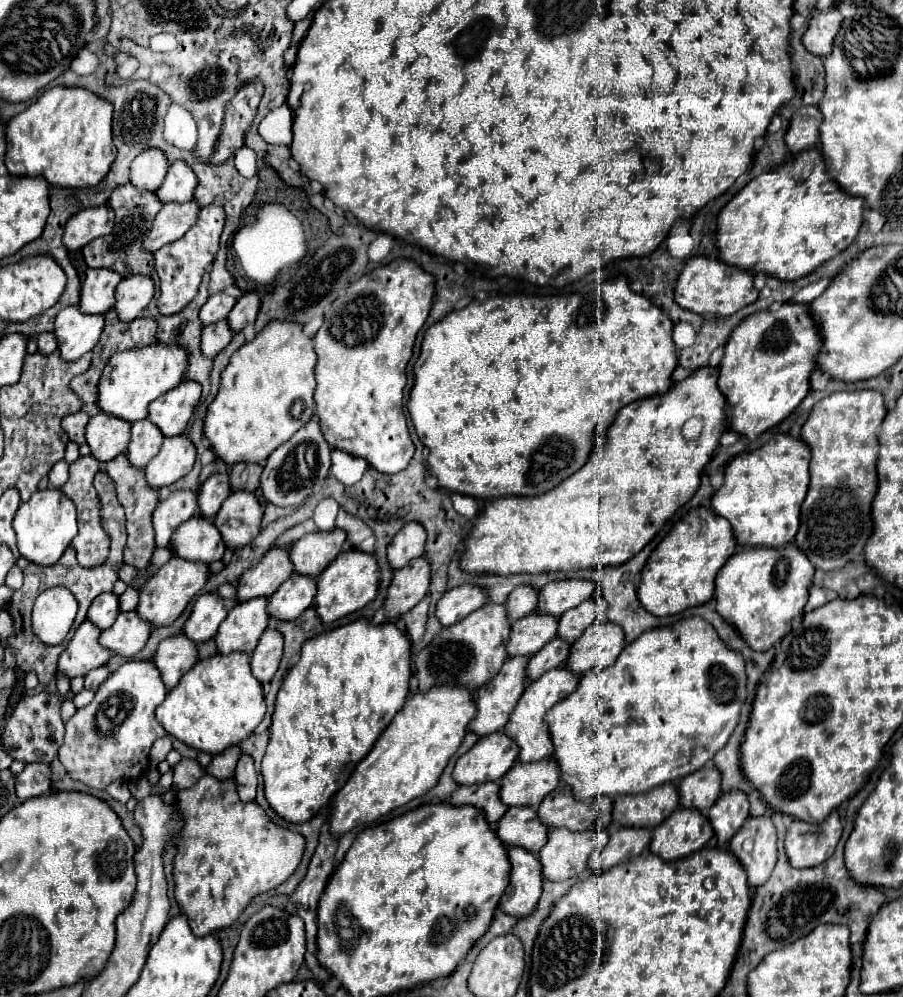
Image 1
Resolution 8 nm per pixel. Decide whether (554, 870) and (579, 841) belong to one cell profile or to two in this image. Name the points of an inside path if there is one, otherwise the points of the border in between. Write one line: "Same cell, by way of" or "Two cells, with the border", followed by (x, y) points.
Same cell, by way of (567, 853)

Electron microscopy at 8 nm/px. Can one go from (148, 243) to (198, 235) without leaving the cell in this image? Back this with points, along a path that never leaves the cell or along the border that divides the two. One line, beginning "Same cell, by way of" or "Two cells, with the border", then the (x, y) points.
Two cells, with the border (154, 253), (163, 246), (182, 238), (199, 220), (201, 207)

